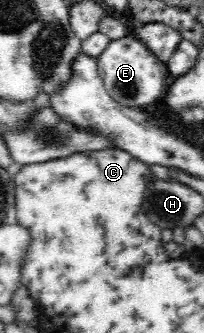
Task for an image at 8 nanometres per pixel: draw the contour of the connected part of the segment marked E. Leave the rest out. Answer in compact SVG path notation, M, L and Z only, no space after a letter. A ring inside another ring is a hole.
M128 33L121 39L112 40L96 61L98 73L104 81L104 89L120 105L144 109L150 103L159 103L163 100L169 84L168 69L142 41L133 35Z

